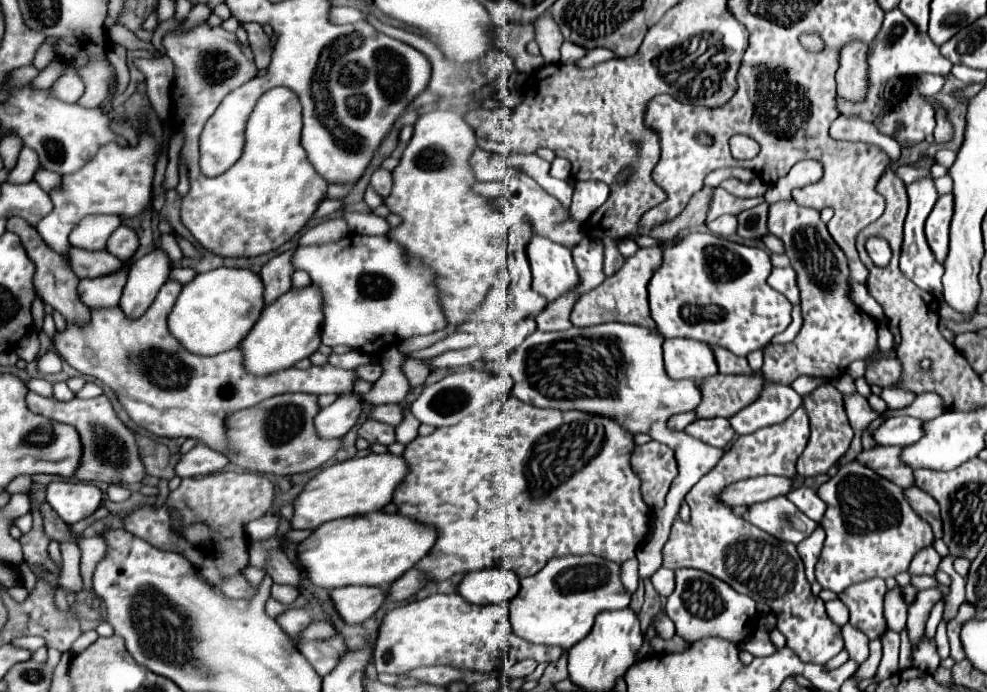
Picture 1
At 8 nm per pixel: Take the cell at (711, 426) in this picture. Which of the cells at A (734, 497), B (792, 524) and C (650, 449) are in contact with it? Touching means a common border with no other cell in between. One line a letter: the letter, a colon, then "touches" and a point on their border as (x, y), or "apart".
A: apart
B: apart
C: apart

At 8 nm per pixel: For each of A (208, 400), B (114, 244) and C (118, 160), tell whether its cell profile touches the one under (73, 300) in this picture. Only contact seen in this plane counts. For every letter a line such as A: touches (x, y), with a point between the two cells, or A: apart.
A: touches (79, 323)
B: apart
C: touches (50, 247)

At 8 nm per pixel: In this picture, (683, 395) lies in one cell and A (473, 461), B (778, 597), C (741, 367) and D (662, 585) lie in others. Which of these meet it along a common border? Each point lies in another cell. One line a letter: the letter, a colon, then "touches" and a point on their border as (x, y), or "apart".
A: touches (553, 408)
B: touches (704, 475)
C: apart
D: touches (655, 571)

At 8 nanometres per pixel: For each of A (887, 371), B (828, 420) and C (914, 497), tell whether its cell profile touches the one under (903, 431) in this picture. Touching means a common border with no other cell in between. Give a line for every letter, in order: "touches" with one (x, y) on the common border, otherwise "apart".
A: apart
B: apart
C: apart

